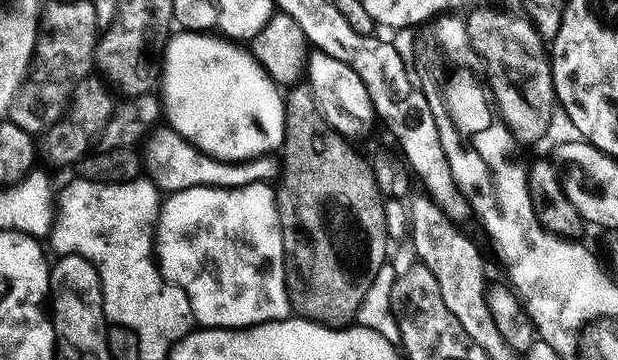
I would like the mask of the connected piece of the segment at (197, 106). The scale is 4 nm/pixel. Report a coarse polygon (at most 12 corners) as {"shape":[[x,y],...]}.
{"shape":[[208,31],[164,49],[170,129],[219,161],[284,143],[281,86]]}

